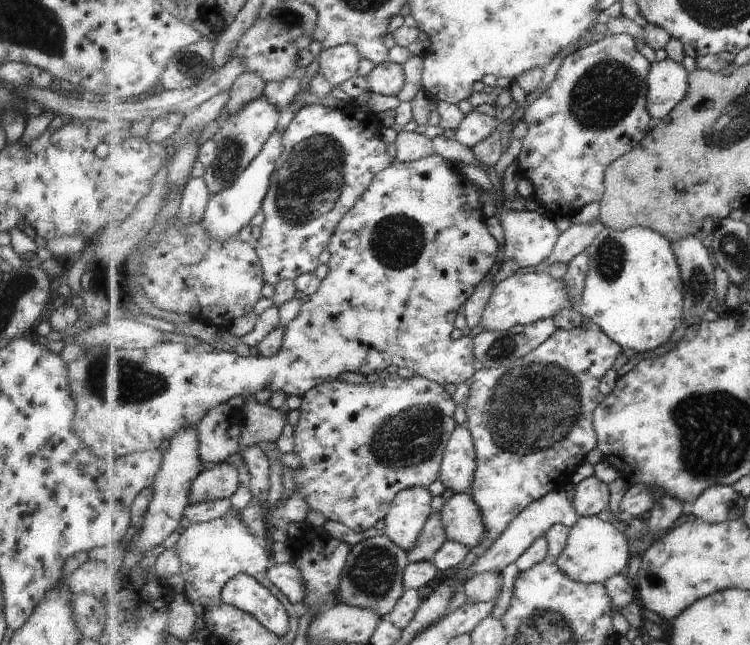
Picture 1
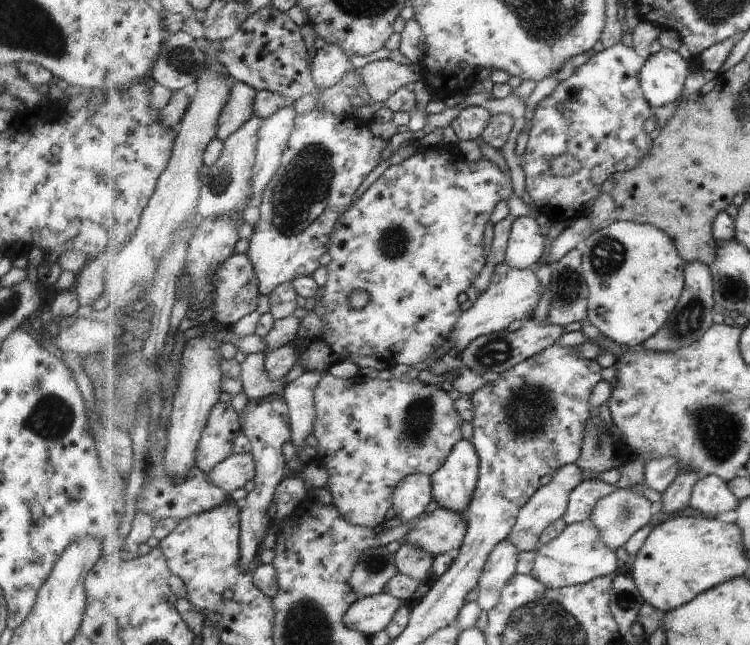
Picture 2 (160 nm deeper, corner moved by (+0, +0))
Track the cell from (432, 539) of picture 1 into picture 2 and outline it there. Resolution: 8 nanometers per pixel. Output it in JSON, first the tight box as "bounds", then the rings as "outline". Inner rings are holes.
{"bounds":[395,542,435,581],"outline":[[[405,542],[397,550],[396,556],[395,562],[398,573],[418,581],[431,578],[435,557],[419,550],[414,545],[407,545]]]}

